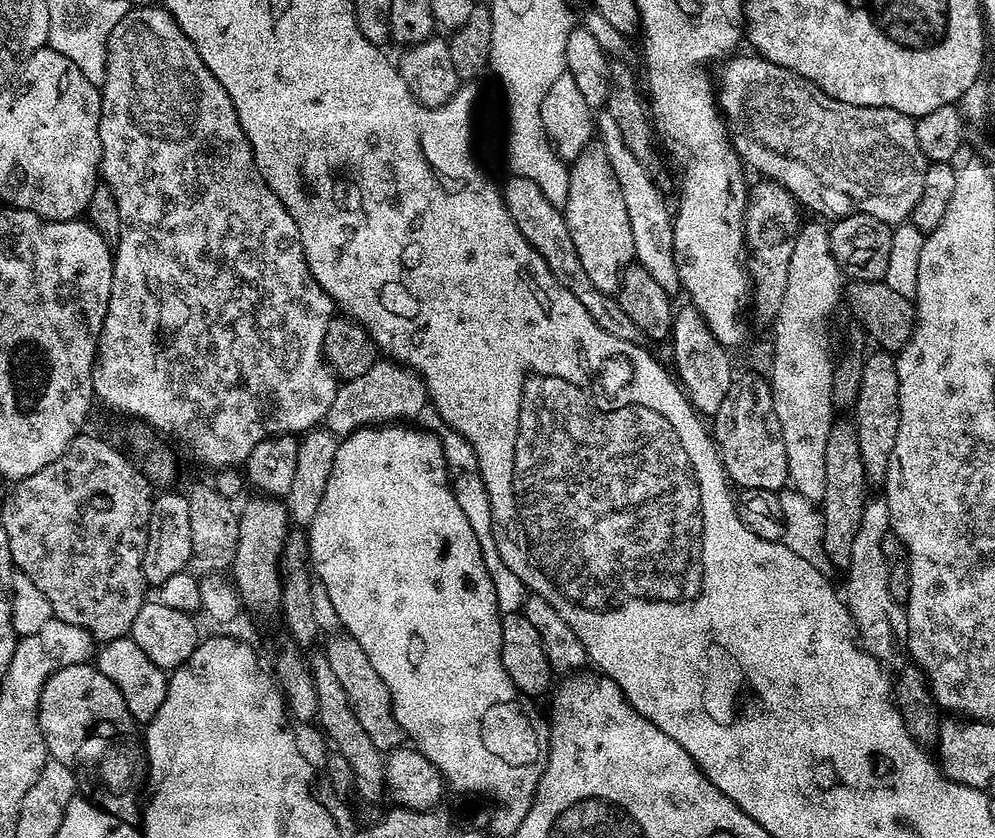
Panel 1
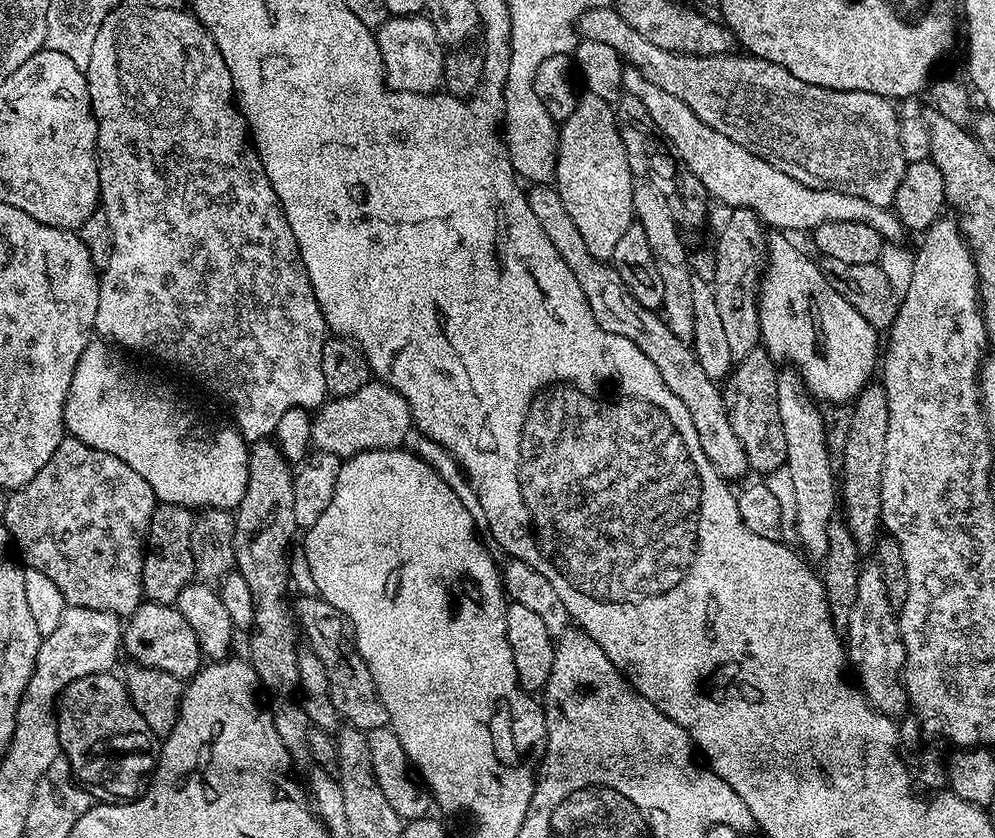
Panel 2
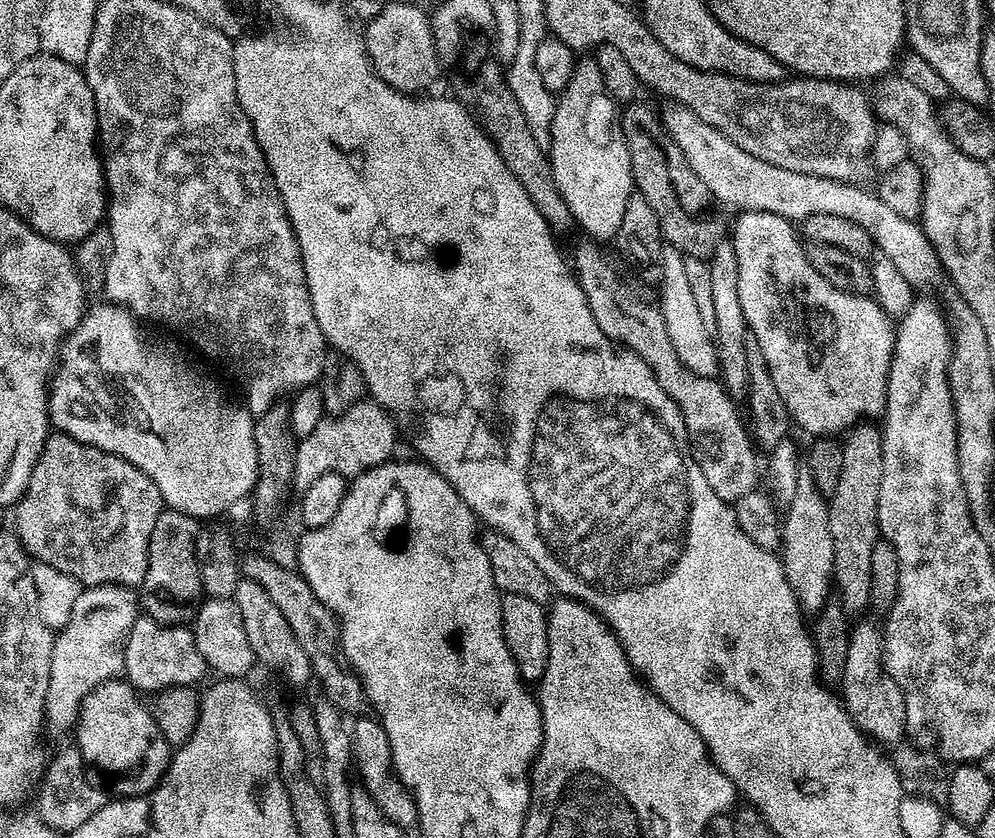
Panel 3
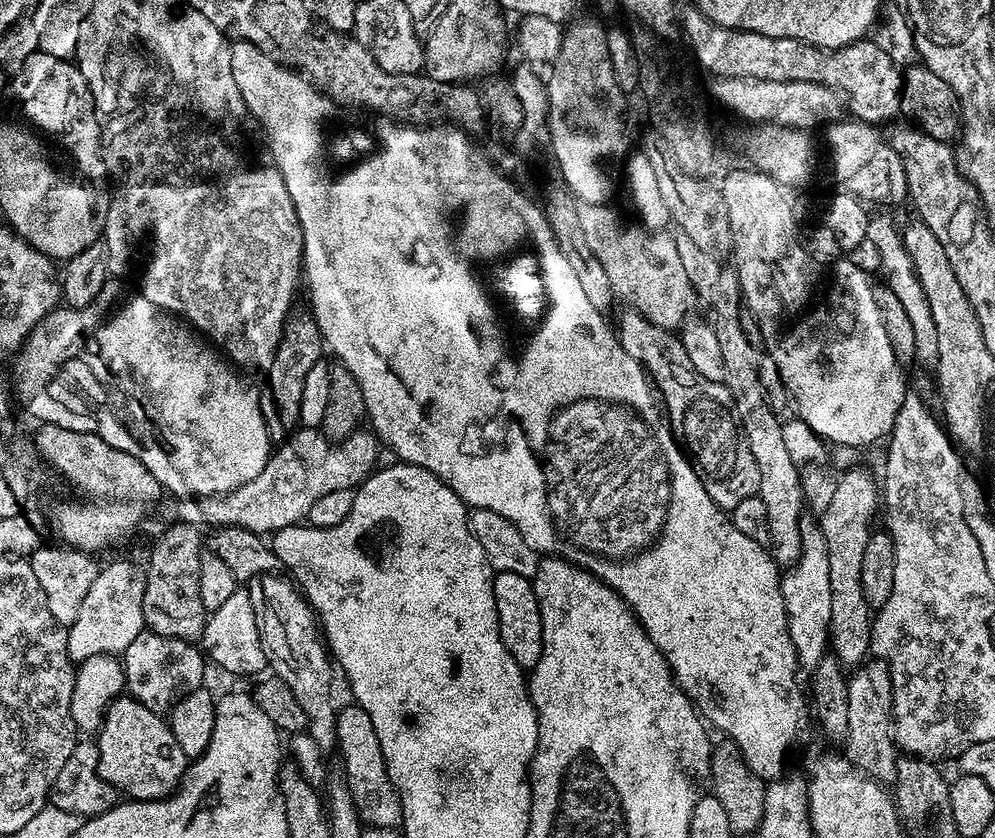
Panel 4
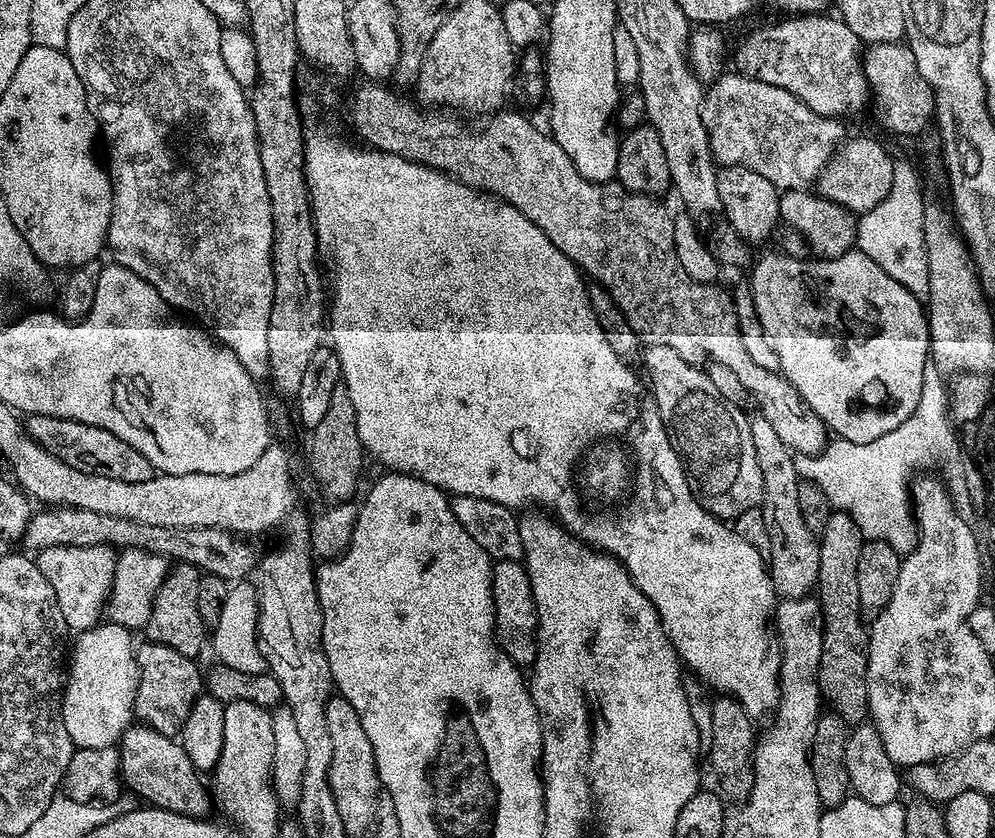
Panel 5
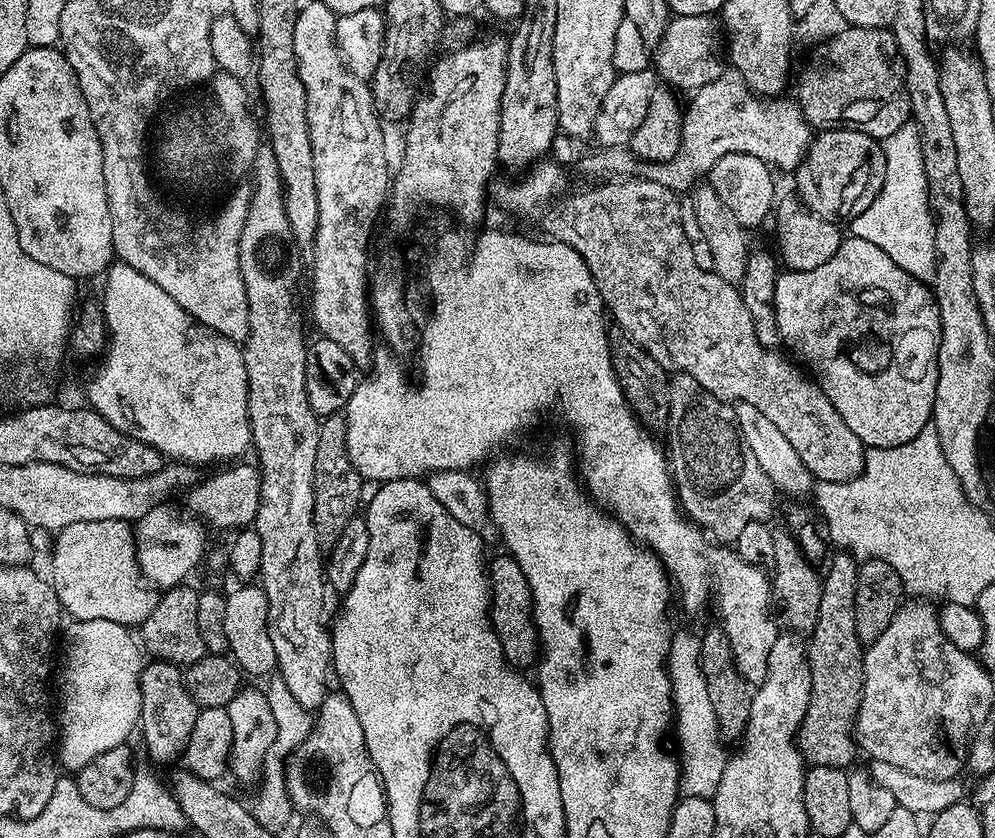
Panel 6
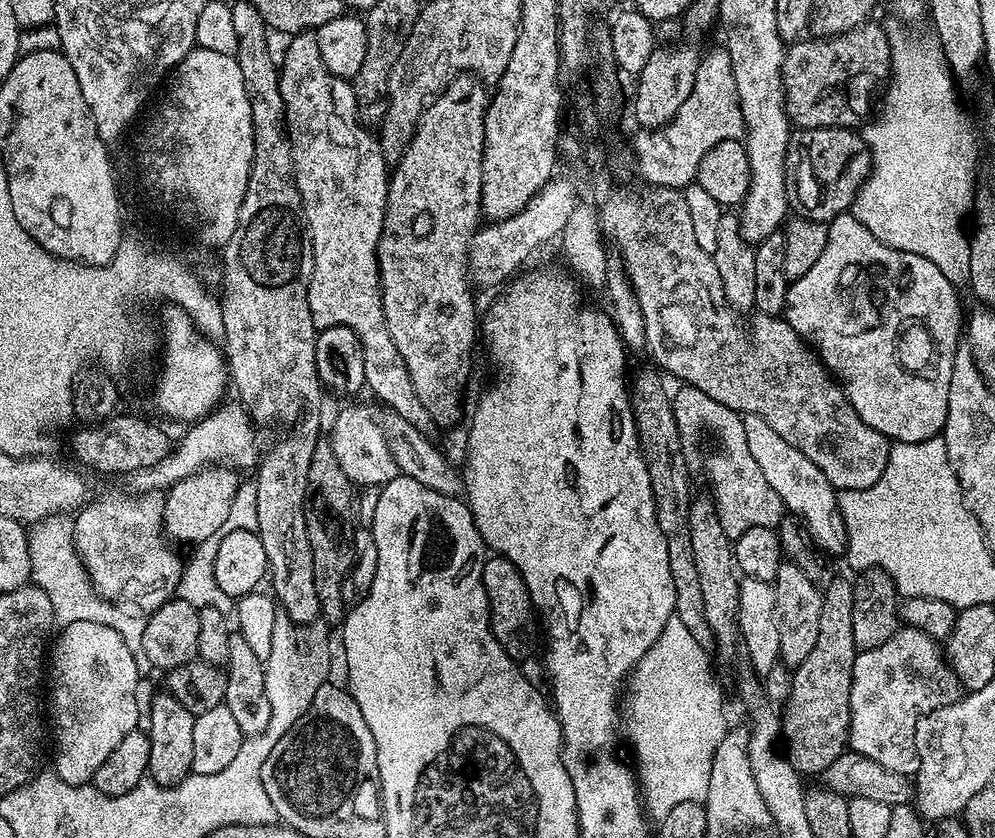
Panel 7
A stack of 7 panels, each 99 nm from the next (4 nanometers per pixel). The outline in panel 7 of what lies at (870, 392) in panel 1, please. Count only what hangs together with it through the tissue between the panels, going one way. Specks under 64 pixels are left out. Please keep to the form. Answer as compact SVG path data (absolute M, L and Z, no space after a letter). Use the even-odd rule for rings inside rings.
M834 578L823 589L822 615L818 625L818 643L806 657L806 662L799 664L791 673L792 686L788 691L788 699L783 701L782 714L782 748L786 753L790 766L799 772L801 777L819 777L848 748L848 731L850 730L850 686L852 671L856 661L857 647L854 642L854 590L852 580Z

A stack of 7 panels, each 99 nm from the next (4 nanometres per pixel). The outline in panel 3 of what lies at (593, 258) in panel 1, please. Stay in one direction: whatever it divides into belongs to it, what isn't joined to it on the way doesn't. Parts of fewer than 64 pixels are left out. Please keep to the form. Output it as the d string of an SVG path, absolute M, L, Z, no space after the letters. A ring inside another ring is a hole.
M577 59L570 74L570 82L556 100L552 119L550 159L554 182L566 206L570 206L573 221L584 231L581 233L587 234L597 242L615 241L618 226L622 226L622 213L626 211L626 202L634 195L630 150L628 143L624 141L620 118L617 101L613 100L612 95L606 90L606 82L602 82L602 72L598 70L595 59Z

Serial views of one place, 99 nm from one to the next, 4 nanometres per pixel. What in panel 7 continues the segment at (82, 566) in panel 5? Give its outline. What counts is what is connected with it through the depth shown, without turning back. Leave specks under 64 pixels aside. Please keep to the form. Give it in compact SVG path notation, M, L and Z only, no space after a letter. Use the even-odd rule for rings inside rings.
M159 491L129 495L108 492L97 500L89 499L75 513L76 553L88 571L93 588L105 600L117 605L133 604L144 614L151 614L155 608L173 599L179 589L182 560L162 539L164 496Z

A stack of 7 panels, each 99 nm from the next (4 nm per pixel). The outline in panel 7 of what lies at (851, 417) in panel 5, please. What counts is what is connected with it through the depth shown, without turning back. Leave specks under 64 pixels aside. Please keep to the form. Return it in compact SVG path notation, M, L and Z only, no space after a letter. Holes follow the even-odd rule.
M849 215L840 223L837 223L835 225L837 228L834 228L836 260L827 261L827 264L829 263L828 276L809 274L791 281L788 286L788 303L782 313L783 319L788 320L790 326L794 326L797 334L824 361L824 367L832 373L840 387L843 388L850 406L854 406L858 418L862 418L862 422L866 422L866 426L878 430L878 434L887 436L892 442L918 443L939 437L944 431L946 422L946 402L950 402L950 374L954 370L954 354L957 348L961 347L962 325L966 320L966 312L960 309L960 296L956 293L959 292L957 285L950 283L946 274L942 274L942 270L938 270L938 266L934 266L934 262L930 262L918 254L910 254L906 250L894 250L890 246L886 246L886 242L878 242L878 238L874 238L874 234L870 234L870 230L866 230L866 226L862 226L862 222L858 222L858 218Z

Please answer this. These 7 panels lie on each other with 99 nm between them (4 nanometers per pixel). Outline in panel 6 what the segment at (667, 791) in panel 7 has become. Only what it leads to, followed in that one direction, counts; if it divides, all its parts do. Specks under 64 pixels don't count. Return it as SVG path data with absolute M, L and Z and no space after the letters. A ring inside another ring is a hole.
M677 631L670 642L666 667L672 680L674 736L676 732L676 740L680 743L678 765L682 773L681 793L684 796L711 798L716 795L718 782L722 782L726 751L724 752L714 709L710 704L709 691L706 690L706 678L702 674L700 636L697 633Z

